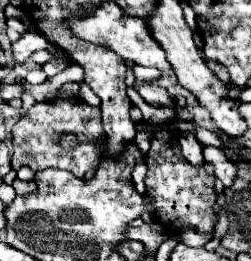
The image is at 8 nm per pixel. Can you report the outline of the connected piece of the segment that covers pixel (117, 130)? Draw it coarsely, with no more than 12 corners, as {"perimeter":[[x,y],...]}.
{"perimeter":[[56,31],[50,43],[84,67],[102,99],[104,157],[136,137],[128,115],[126,63],[106,47]]}

